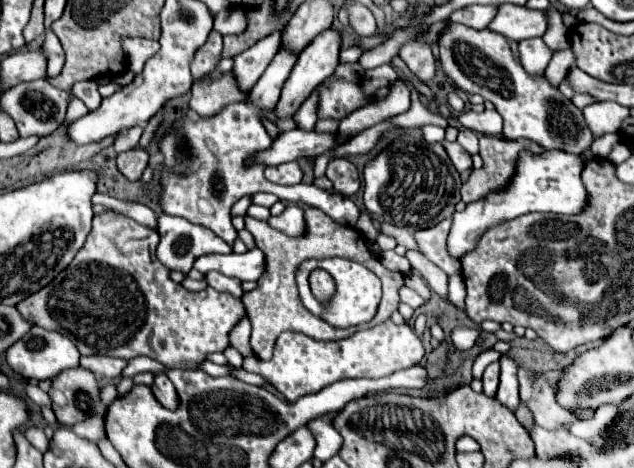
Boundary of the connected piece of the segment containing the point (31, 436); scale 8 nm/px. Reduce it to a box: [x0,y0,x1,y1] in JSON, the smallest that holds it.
[25,428,49,452]

